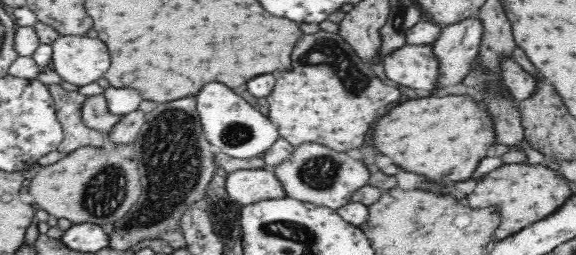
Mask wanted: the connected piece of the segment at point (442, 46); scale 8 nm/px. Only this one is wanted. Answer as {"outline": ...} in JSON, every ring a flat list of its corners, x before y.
{"outline":[[477,17,441,29,440,36,431,45,434,56,438,58,438,85,430,95,463,83,472,71,482,35,482,22]]}

